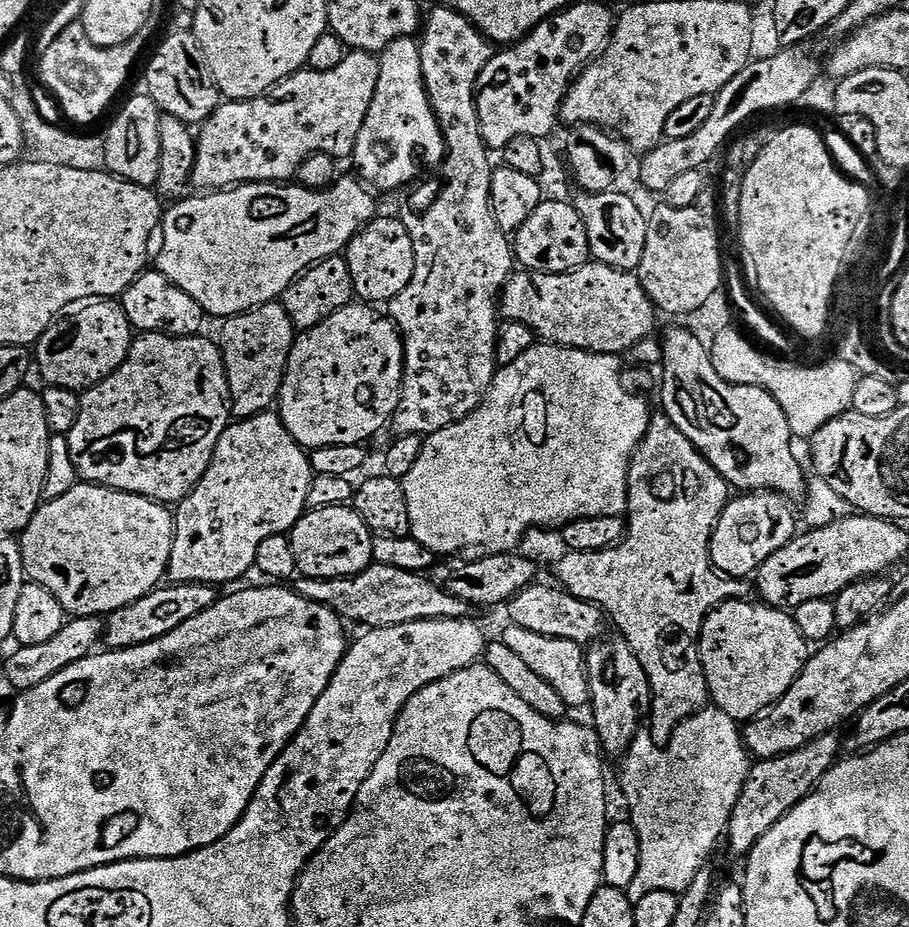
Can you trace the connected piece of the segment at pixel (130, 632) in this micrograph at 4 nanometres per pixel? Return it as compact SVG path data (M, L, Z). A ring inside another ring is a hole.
M174 584L168 588L153 587L142 598L122 606L117 612L107 613L104 620L103 643L109 649L133 648L151 640L157 640L168 632L173 632L179 624L205 612L216 604L222 592L215 584Z

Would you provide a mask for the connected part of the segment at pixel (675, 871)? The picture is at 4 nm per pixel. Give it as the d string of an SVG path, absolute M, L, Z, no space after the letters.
M709 706L702 712L696 712L693 716L682 721L677 728L672 731L671 736L667 737L665 748L659 748L656 744L651 731L642 730L634 738L634 742L628 751L622 757L624 765L620 768L620 788L624 791L624 800L628 803L627 815L630 817L630 823L638 830L638 838L640 839L640 861L638 862L638 874L634 874L634 882L630 882L627 894L629 900L635 902L646 898L646 894L650 894L654 890L666 890L667 892L675 892L683 894L690 886L690 882L694 882L694 878L709 863L708 855L716 848L716 843L721 843L722 837L725 835L728 827L728 818L732 813L734 806L742 792L742 786L746 782L750 771L750 753L745 745L744 737L741 729L738 727L737 721L730 719L724 711L715 706Z

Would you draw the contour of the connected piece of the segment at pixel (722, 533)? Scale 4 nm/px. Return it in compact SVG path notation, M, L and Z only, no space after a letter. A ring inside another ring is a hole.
M746 492L729 499L722 510L708 547L708 556L717 572L729 578L751 577L778 550L797 535L796 520L788 509L789 501L778 492Z

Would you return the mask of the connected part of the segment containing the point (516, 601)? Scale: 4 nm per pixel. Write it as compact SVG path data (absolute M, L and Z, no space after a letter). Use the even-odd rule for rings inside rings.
M533 582L513 596L506 605L508 620L534 634L553 636L555 639L572 640L577 646L588 646L605 635L606 617L599 606L589 600L579 600L559 586Z

